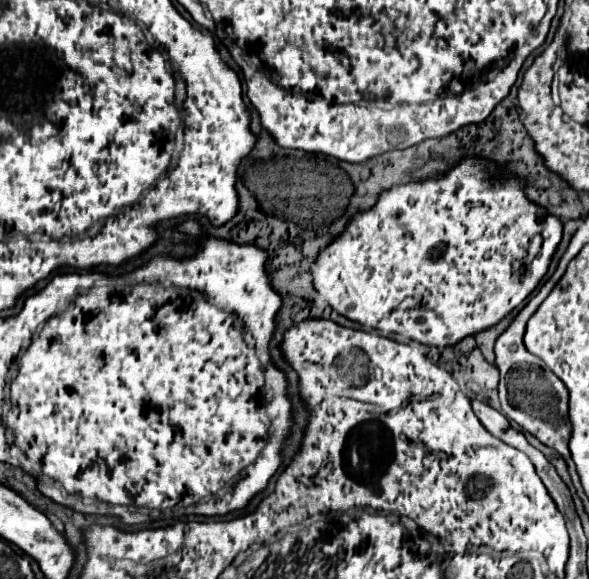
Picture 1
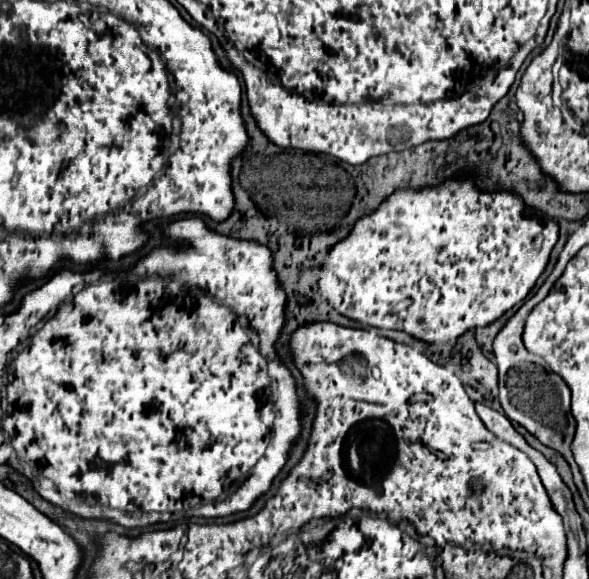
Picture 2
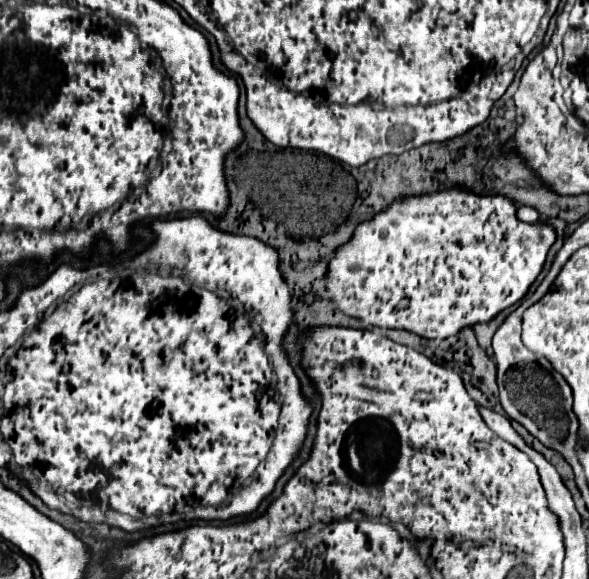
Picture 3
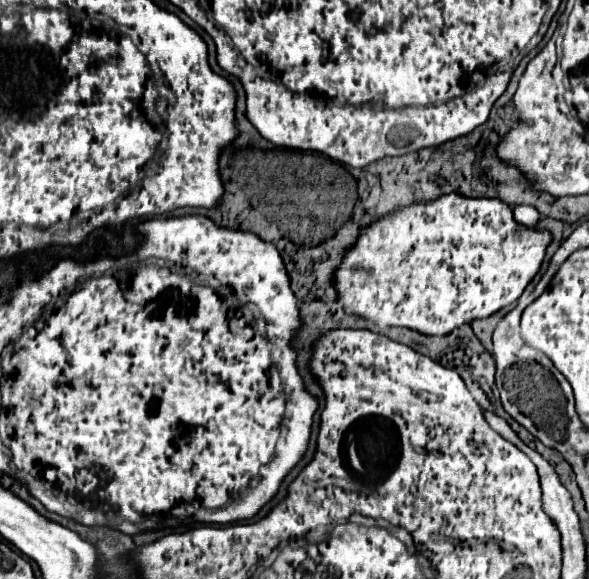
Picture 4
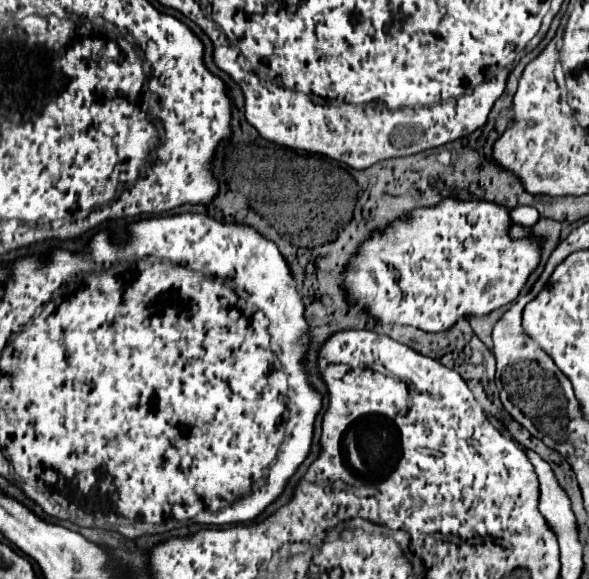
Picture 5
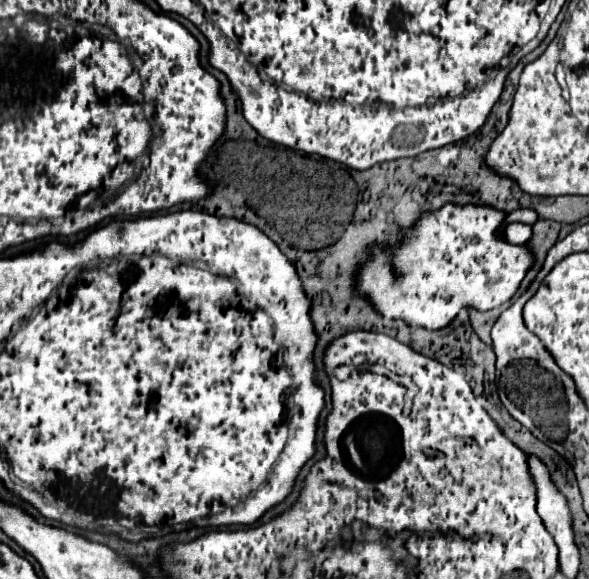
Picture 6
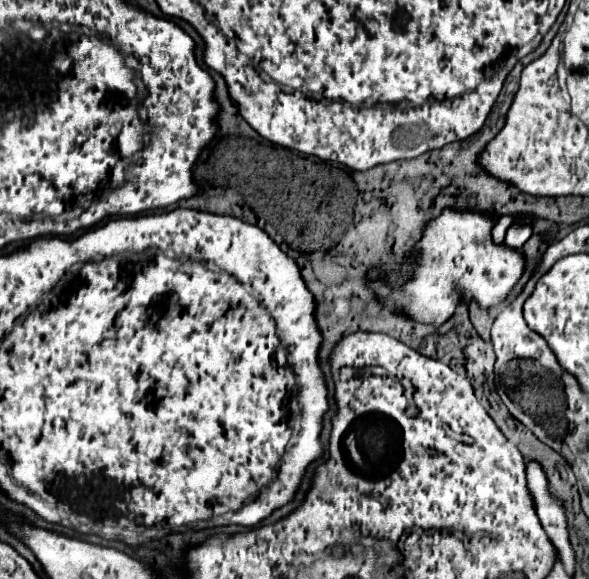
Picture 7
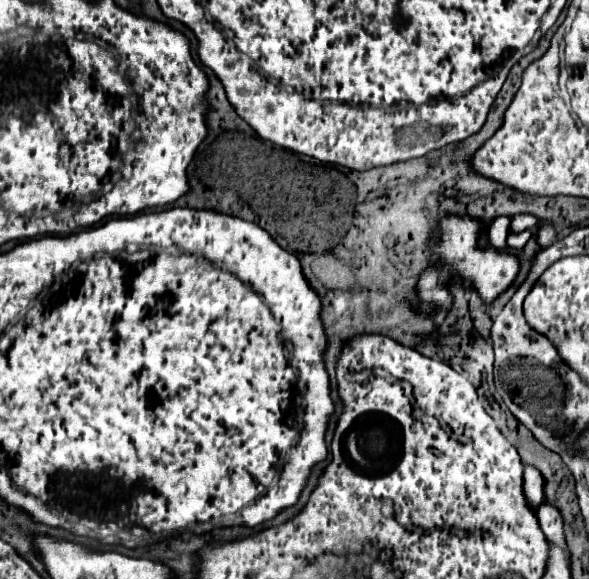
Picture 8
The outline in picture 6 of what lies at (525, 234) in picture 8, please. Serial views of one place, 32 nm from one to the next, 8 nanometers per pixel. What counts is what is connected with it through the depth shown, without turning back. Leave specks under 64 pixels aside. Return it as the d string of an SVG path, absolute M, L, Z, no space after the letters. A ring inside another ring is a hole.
M511 223L505 229L505 236L511 244L524 244L532 236L532 227L522 223Z

